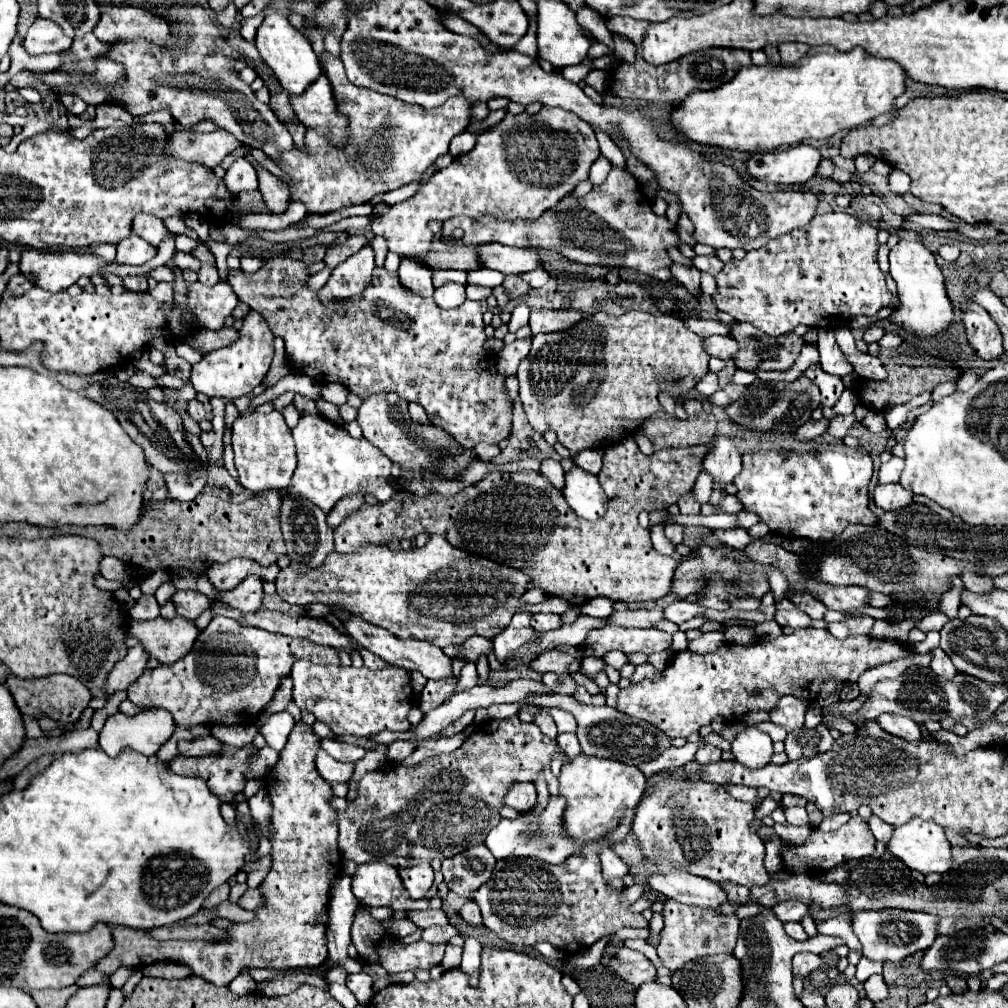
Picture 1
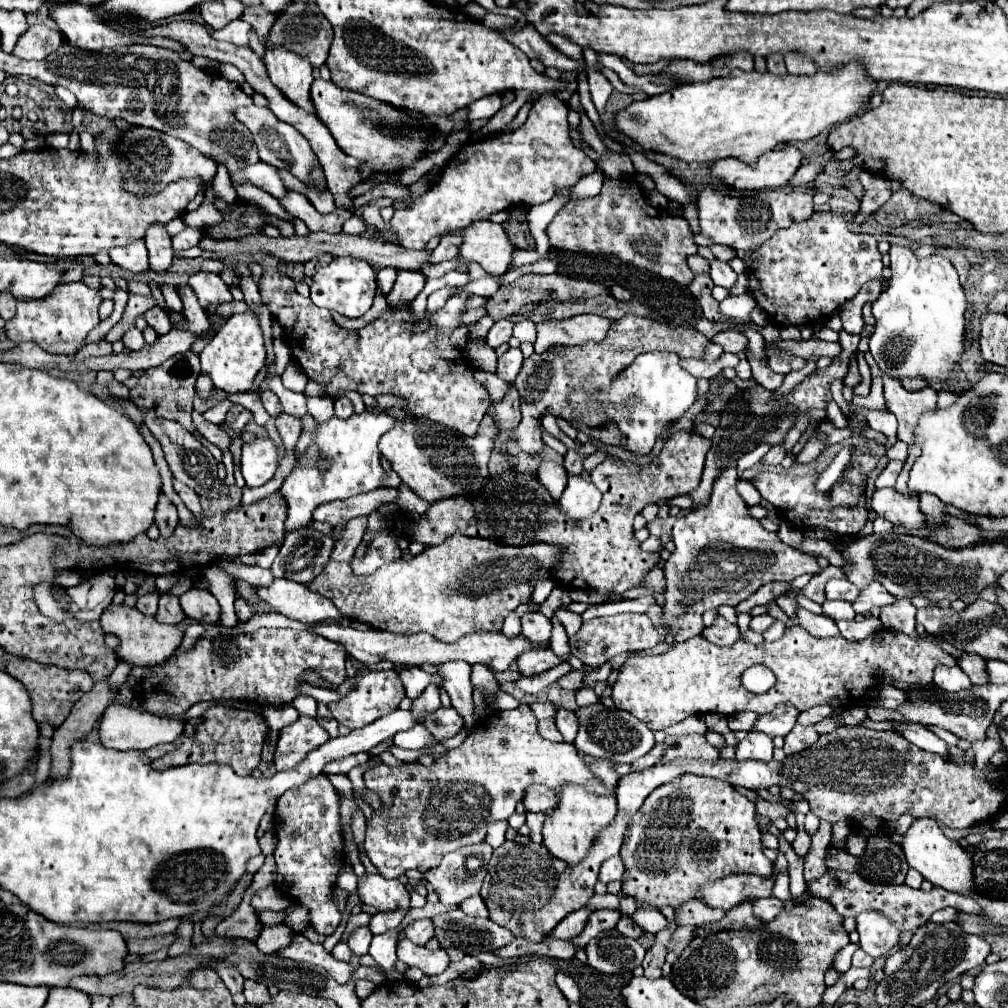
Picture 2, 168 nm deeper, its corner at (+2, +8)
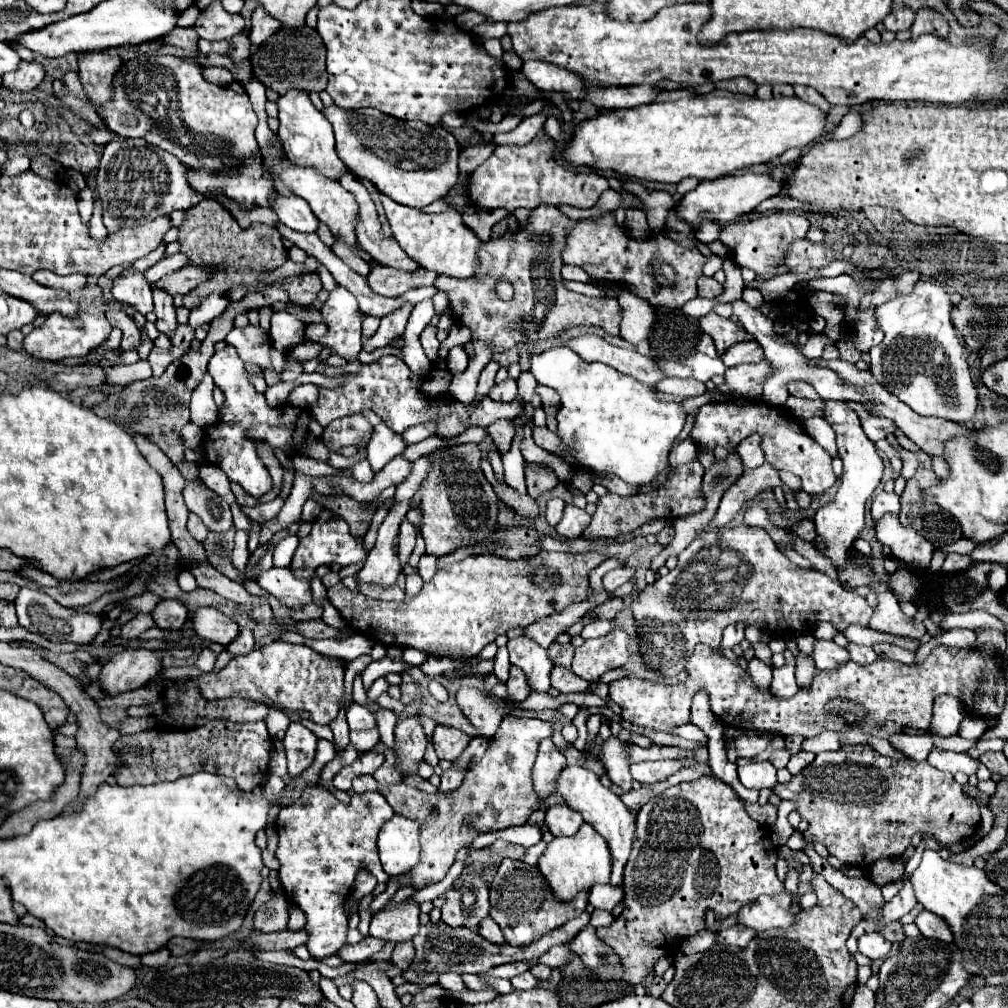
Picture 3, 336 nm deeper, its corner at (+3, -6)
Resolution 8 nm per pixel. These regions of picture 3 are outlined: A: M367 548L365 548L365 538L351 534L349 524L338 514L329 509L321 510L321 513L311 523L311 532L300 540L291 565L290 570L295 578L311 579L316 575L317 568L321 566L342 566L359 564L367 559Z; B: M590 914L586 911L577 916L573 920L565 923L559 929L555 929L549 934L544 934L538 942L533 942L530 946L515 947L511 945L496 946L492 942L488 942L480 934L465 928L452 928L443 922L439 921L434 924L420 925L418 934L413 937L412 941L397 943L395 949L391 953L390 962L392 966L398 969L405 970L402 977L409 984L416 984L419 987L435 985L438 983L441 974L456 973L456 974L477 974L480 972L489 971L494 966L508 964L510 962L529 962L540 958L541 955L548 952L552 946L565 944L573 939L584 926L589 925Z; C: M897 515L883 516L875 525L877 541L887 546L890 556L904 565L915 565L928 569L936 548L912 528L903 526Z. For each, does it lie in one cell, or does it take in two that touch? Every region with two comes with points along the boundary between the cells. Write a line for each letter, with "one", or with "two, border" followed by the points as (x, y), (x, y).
A: one
B: two, border (412, 941), (414, 954), (405, 970)
C: one

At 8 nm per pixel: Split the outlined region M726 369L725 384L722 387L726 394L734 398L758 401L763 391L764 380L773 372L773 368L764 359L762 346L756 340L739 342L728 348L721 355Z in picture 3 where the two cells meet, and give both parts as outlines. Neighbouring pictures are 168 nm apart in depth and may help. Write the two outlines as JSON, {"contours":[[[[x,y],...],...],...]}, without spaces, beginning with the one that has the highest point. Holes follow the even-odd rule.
{"contours":[[[[756,340],[739,342],[728,348],[721,355],[721,361],[726,367],[732,368],[740,364],[755,364],[764,359],[764,351],[762,346]]],[[[766,359],[755,364],[740,364],[732,368],[726,367],[722,376],[725,384],[722,387],[726,394],[734,398],[758,401],[763,391],[764,380],[773,372]]]]}

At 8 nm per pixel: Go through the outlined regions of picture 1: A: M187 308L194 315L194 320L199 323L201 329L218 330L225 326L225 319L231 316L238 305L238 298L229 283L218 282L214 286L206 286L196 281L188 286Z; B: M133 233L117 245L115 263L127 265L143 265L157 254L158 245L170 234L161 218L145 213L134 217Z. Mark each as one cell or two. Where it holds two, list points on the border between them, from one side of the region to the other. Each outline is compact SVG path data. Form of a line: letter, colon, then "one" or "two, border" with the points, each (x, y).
A: one
B: two, border (132, 233), (136, 233), (157, 248)

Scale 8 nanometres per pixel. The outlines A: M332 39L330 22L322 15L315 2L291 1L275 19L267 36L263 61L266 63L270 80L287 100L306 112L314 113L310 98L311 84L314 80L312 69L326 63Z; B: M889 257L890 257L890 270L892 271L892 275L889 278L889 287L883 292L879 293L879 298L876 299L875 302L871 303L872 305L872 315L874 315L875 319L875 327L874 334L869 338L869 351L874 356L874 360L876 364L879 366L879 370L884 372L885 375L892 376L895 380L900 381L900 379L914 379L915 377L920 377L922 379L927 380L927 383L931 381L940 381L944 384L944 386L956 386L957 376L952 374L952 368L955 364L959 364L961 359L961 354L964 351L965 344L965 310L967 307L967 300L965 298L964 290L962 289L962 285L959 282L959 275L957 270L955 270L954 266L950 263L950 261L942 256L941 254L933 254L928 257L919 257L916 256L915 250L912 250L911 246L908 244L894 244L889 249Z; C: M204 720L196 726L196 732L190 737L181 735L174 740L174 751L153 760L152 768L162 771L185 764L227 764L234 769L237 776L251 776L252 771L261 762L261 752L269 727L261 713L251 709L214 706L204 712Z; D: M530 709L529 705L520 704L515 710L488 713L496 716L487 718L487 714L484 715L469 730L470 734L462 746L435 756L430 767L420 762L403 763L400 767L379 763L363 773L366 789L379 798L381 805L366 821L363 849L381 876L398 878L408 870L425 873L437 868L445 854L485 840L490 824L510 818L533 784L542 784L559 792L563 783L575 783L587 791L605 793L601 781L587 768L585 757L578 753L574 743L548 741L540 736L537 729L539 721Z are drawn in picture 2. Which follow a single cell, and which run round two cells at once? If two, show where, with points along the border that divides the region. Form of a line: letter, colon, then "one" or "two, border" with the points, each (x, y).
A: two, border (267, 44), (280, 44), (288, 50), (303, 55), (313, 66)
B: one
C: one
D: one

